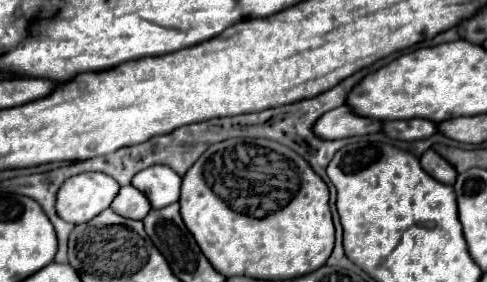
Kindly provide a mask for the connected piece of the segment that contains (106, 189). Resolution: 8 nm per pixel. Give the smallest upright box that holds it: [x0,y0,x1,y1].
[57,172,119,224]

